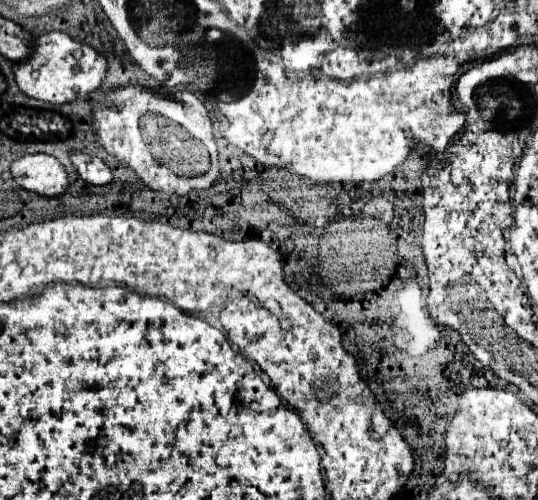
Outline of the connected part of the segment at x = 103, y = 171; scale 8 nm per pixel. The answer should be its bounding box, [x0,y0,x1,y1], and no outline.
[71,152,113,186]

